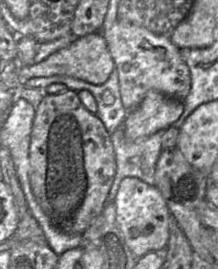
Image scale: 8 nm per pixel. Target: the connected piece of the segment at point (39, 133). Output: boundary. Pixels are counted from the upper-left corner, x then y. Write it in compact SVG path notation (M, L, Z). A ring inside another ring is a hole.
M68 89L57 94L46 94L36 107L30 145L30 181L33 193L62 233L82 235L95 217L102 214L117 170L111 135L100 118L83 105L78 92Z

